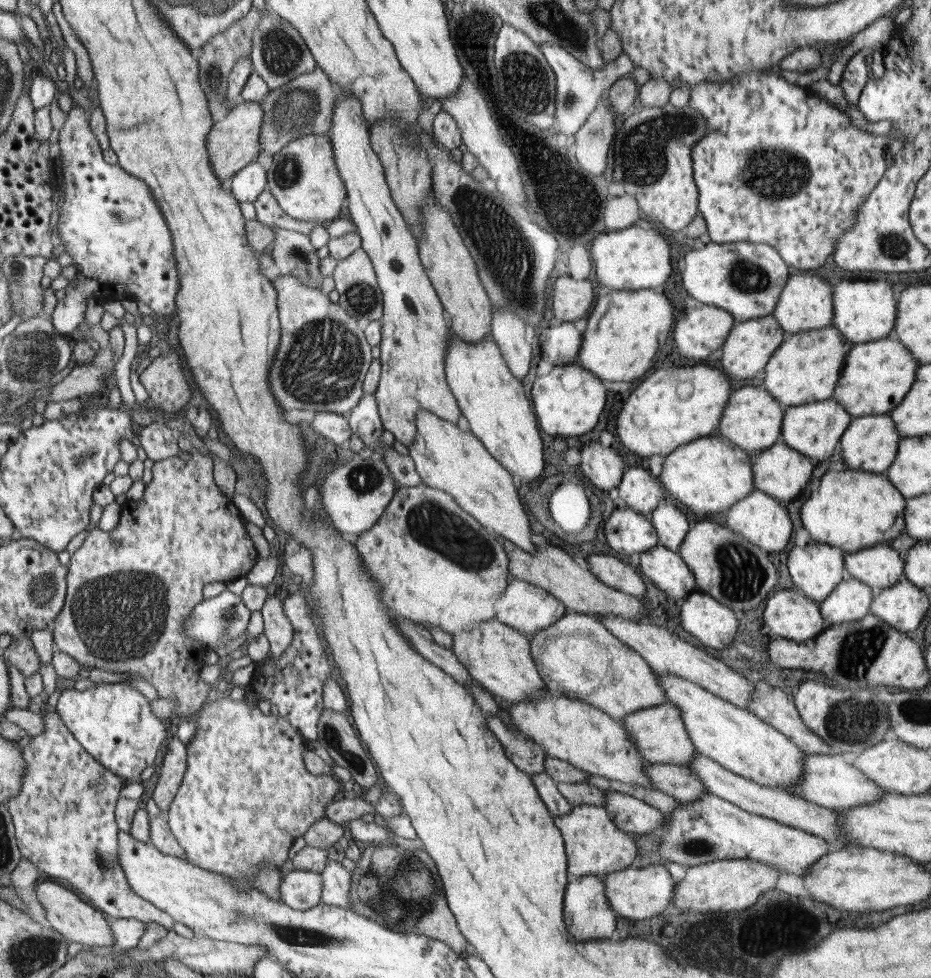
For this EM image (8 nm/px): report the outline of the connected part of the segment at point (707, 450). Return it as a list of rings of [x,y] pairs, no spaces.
[[[717,433],[700,437],[692,444],[686,444],[684,448],[678,447],[665,458],[662,473],[659,476],[660,484],[667,489],[672,501],[676,498],[678,505],[691,514],[719,514],[729,510],[740,500],[746,499],[754,490],[755,482],[752,482],[750,456],[743,448]]]

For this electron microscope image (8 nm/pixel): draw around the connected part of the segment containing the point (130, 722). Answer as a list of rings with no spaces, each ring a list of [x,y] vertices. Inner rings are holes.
[[[98,683],[93,688],[89,687],[84,691],[77,691],[74,688],[64,689],[54,709],[60,713],[67,727],[72,729],[79,743],[83,744],[83,747],[97,761],[100,761],[104,768],[108,768],[131,782],[134,782],[134,778],[138,778],[142,774],[144,768],[154,765],[160,748],[164,746],[164,742],[168,738],[166,726],[153,711],[151,702],[136,687],[123,683]]]

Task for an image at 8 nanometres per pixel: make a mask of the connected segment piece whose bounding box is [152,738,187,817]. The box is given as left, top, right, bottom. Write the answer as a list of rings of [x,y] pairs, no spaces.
[[[178,738],[168,744],[168,750],[160,768],[160,778],[156,784],[156,790],[152,794],[152,800],[162,811],[162,817],[165,817],[171,802],[180,789],[187,769],[187,746]]]

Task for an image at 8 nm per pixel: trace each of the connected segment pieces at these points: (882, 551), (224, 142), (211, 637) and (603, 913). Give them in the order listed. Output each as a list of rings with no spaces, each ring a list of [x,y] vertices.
[[[885,544],[844,556],[847,577],[853,577],[875,592],[890,588],[902,580],[904,563],[899,553]]]
[[[240,101],[238,106],[230,110],[224,120],[216,122],[207,136],[207,151],[212,162],[212,169],[220,183],[234,177],[248,164],[251,164],[261,152],[260,129],[263,126],[264,106],[261,103]]]
[[[226,590],[219,596],[204,598],[202,603],[191,610],[187,619],[184,619],[183,627],[188,638],[195,638],[202,643],[202,647],[206,645],[210,651],[216,651],[216,648],[225,647],[246,633],[248,620],[250,620],[250,609],[244,606],[242,597]]]
[[[586,875],[568,884],[565,898],[565,920],[571,935],[579,941],[611,938],[616,930],[616,911],[607,899],[607,884],[604,876]]]

